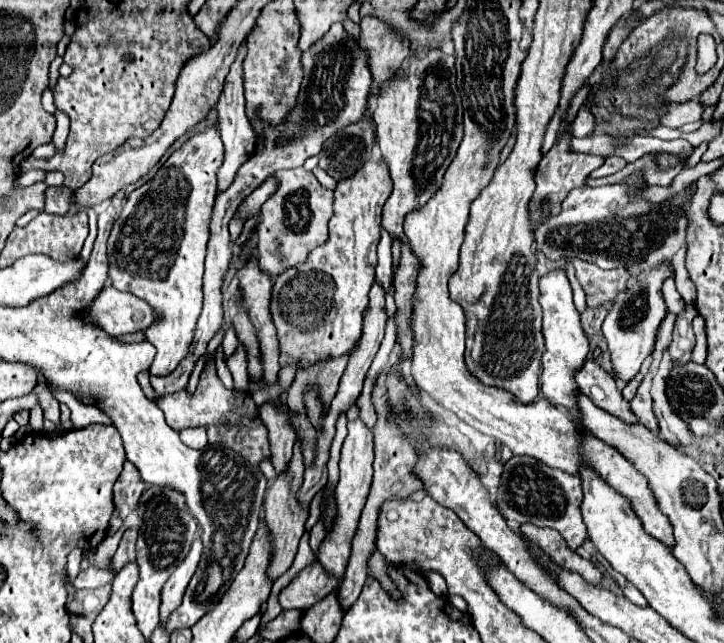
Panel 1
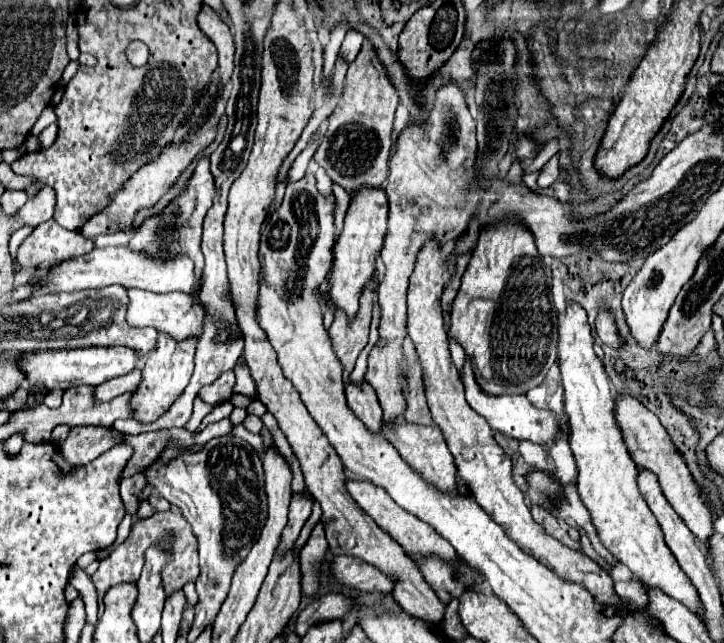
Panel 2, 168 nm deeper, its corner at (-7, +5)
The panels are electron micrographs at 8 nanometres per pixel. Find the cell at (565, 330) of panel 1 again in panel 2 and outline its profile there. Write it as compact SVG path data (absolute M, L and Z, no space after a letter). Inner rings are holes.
M568 304L566 314L560 316L560 372L566 400L566 416L570 428L570 448L578 466L578 494L582 504L592 514L592 524L598 530L602 544L612 556L628 566L636 578L648 586L656 586L674 600L680 600L696 612L696 590L684 572L678 568L676 558L664 544L662 528L650 512L646 500L638 492L638 466L632 460L622 430L614 416L616 392L608 380L602 362L594 354L594 338L586 320L586 312L578 304Z

